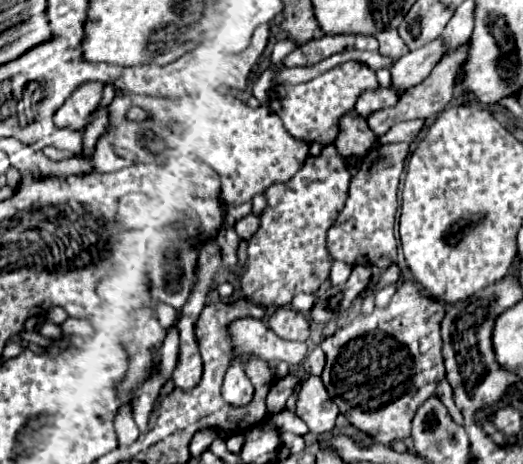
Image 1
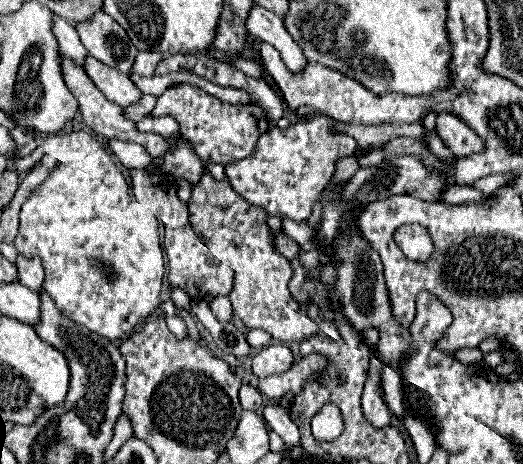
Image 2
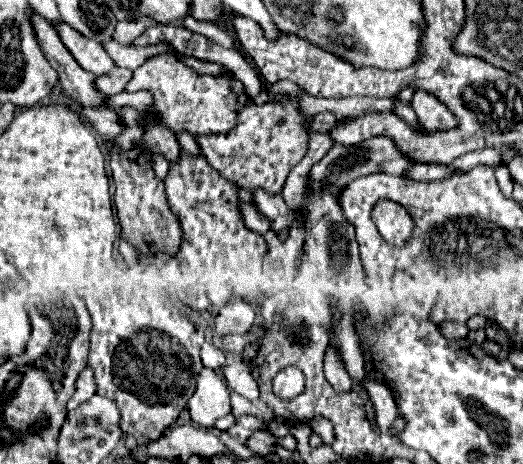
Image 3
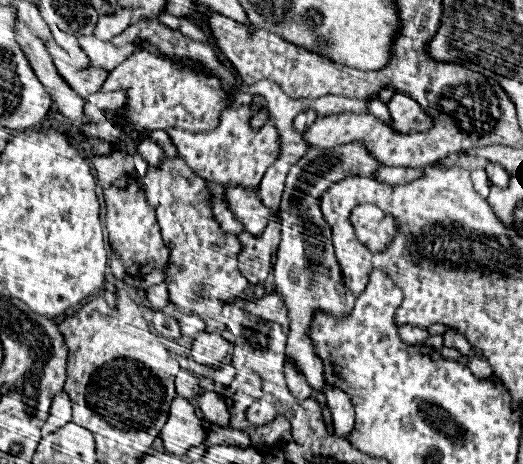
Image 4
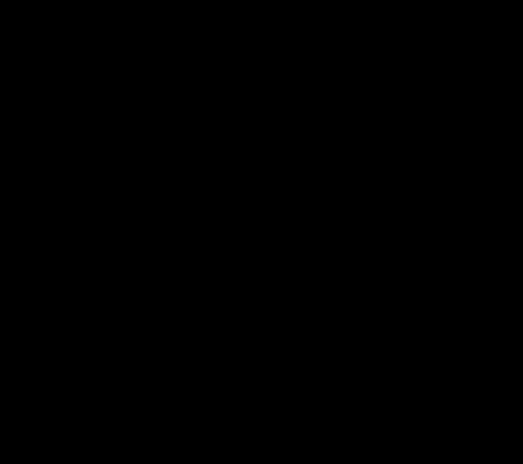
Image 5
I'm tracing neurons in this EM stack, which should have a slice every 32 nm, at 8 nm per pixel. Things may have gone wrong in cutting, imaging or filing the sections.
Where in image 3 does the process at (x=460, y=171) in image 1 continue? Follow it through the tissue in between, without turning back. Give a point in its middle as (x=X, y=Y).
(x=45, y=183)

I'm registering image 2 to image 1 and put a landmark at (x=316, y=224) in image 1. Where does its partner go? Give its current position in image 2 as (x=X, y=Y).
(x=221, y=246)

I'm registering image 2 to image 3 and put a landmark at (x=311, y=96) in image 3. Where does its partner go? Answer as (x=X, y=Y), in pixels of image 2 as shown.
(x=333, y=121)

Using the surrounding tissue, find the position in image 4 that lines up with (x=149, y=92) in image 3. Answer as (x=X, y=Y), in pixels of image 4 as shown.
(x=127, y=90)

